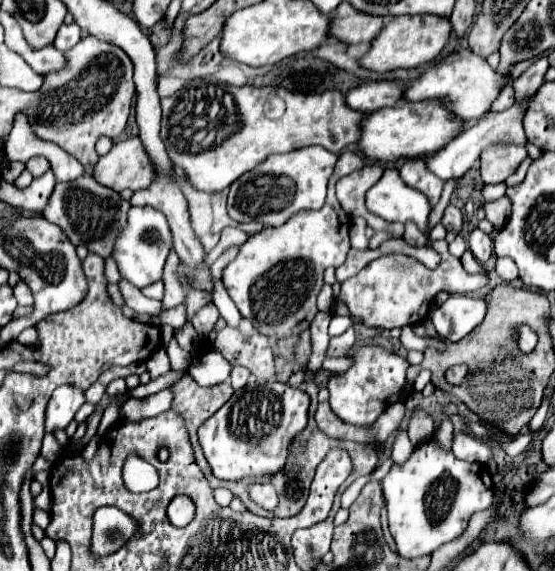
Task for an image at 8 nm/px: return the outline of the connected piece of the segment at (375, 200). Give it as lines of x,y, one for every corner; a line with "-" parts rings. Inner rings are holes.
395,166
385,168
381,180
367,192
367,210
387,222
415,222
429,236
429,216
433,212
427,196
411,190
399,176

